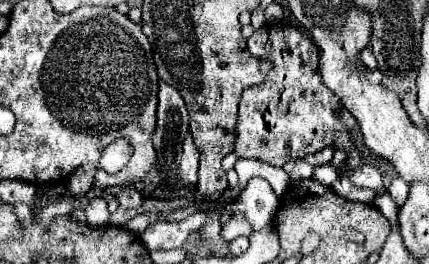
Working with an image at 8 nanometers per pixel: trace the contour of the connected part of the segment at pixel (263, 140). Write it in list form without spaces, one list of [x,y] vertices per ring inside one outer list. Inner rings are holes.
[[[265,25],[247,39],[247,47],[255,57],[273,61],[273,69],[267,83],[243,91],[235,141],[237,157],[255,157],[273,167],[283,167],[287,161],[313,155],[331,145],[333,133],[343,129],[343,105],[319,77],[317,47],[311,37],[293,27]]]

